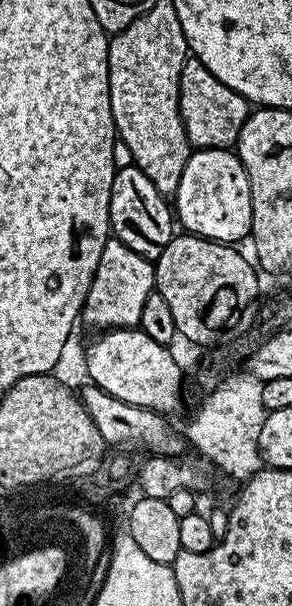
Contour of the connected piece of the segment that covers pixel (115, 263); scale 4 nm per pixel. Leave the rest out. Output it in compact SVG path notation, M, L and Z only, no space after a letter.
M112 236L107 239L81 311L82 325L92 326L95 332L126 330L138 327L145 300L155 290L155 267L152 259L143 258L133 248Z

